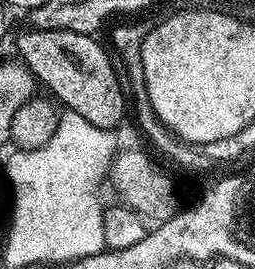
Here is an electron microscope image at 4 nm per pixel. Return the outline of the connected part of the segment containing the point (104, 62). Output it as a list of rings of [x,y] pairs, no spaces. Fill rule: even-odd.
[[[33,28],[20,36],[20,59],[34,77],[65,104],[68,111],[86,118],[100,129],[113,130],[123,118],[125,96],[119,76],[106,50],[90,33]]]

